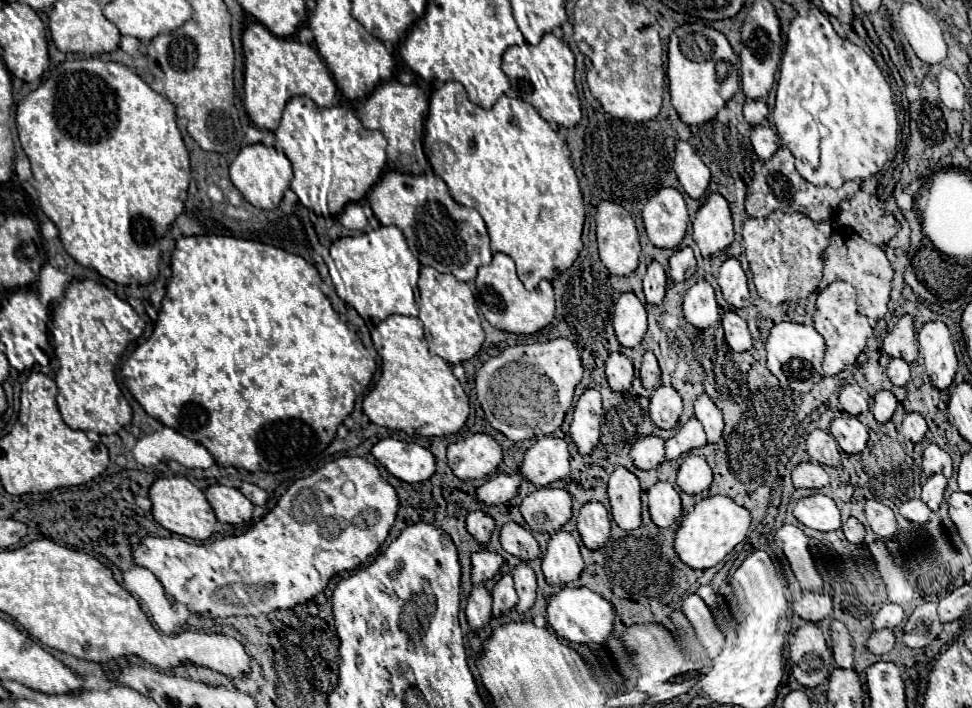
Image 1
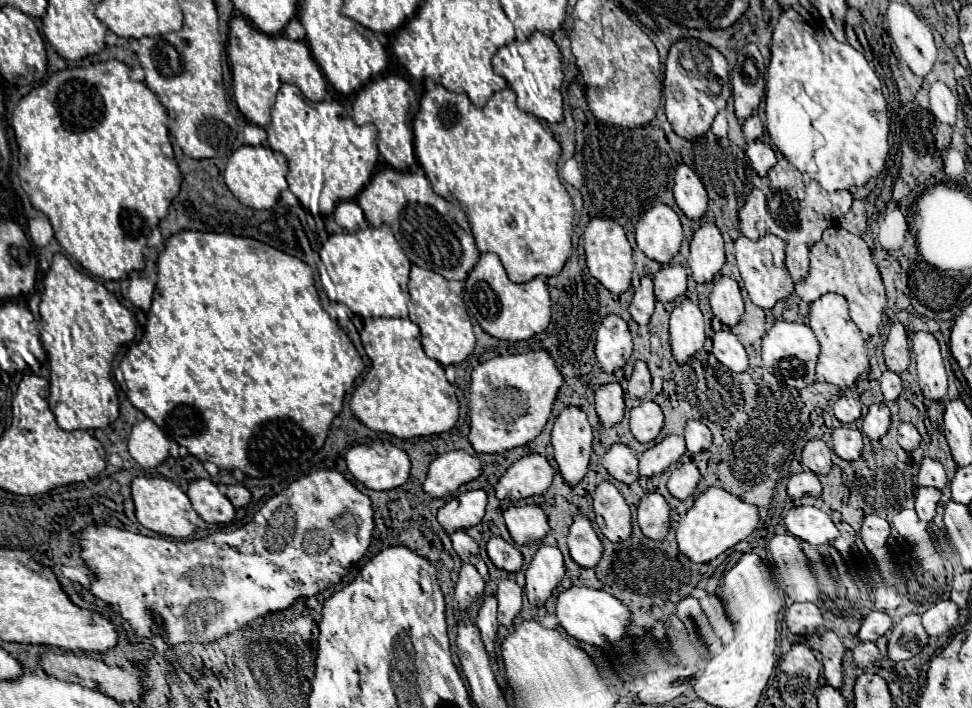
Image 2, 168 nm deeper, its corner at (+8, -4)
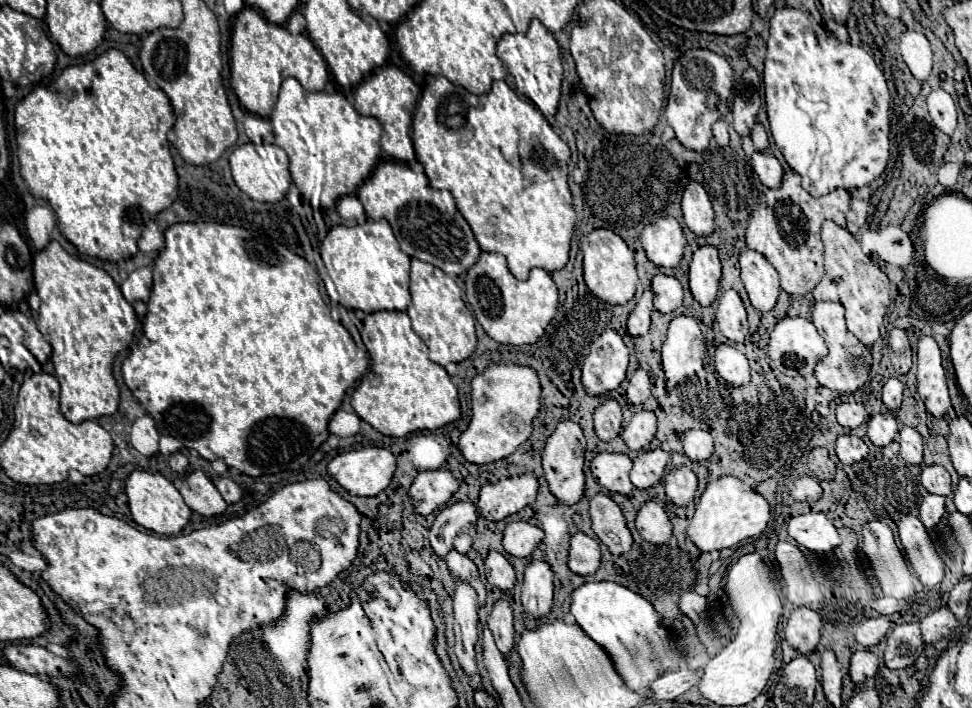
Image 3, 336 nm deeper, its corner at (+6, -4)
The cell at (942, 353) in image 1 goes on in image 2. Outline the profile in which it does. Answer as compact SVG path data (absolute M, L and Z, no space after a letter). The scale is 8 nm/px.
M917 332L911 340L911 352L917 362L917 382L923 396L943 400L947 396L947 372L937 338L931 332Z

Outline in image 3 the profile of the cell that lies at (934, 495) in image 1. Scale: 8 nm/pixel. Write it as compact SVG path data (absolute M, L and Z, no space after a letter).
M929 494L923 498L923 502L919 506L919 518L927 530L935 528L943 514L945 514L945 498L943 496Z

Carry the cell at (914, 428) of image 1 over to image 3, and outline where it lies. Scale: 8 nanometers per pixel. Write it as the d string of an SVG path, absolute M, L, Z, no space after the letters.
M901 426L899 428L899 444L901 444L901 456L915 466L921 466L923 462L923 438L919 436L917 430L909 428L909 426Z

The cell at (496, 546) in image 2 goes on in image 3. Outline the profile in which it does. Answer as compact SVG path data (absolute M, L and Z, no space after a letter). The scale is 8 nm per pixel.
M489 552L485 560L485 578L501 592L511 592L515 584L515 570L509 560L499 552Z

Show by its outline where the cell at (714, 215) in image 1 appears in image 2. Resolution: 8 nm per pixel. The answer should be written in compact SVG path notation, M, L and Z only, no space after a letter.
M705 222L695 230L691 240L689 268L693 272L693 278L697 282L713 280L723 264L725 264L723 236L715 222Z

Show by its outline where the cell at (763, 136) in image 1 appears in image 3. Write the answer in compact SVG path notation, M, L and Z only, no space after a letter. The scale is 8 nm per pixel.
M755 152L751 156L751 164L753 164L753 170L757 172L761 184L765 184L767 188L779 188L781 186L783 168L771 152Z

